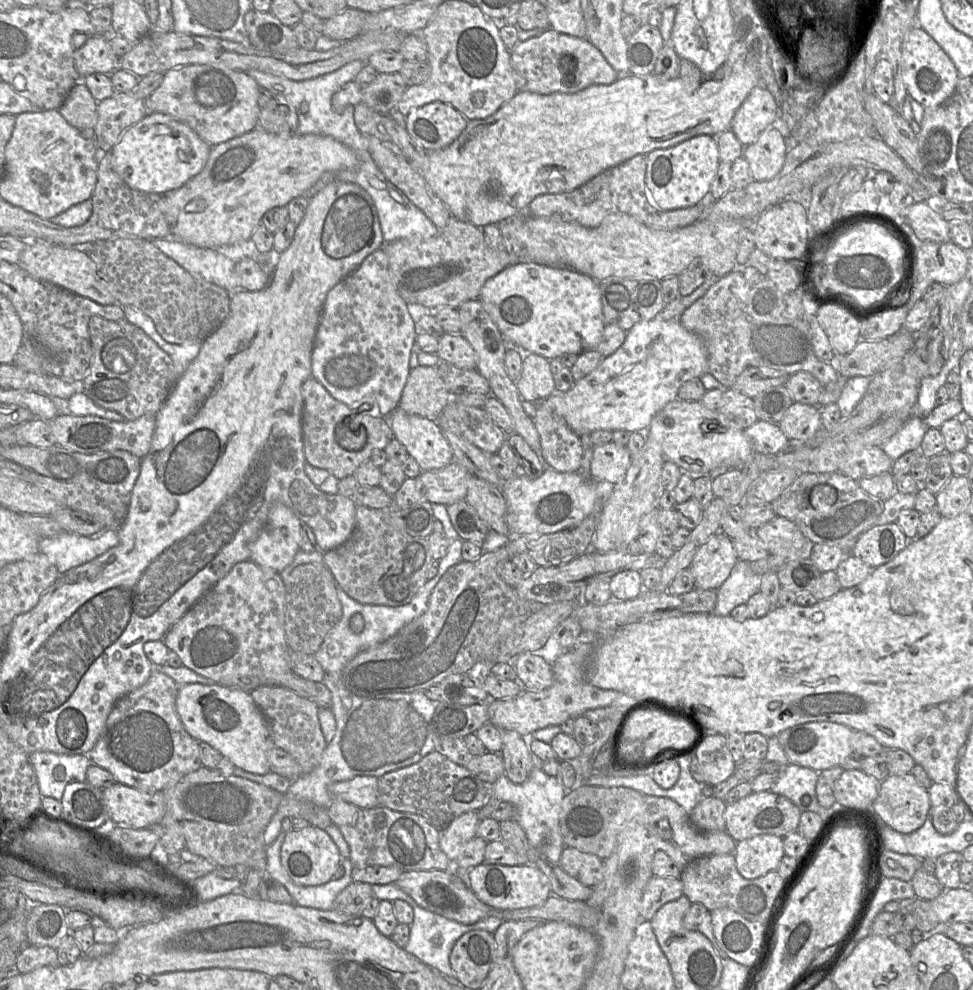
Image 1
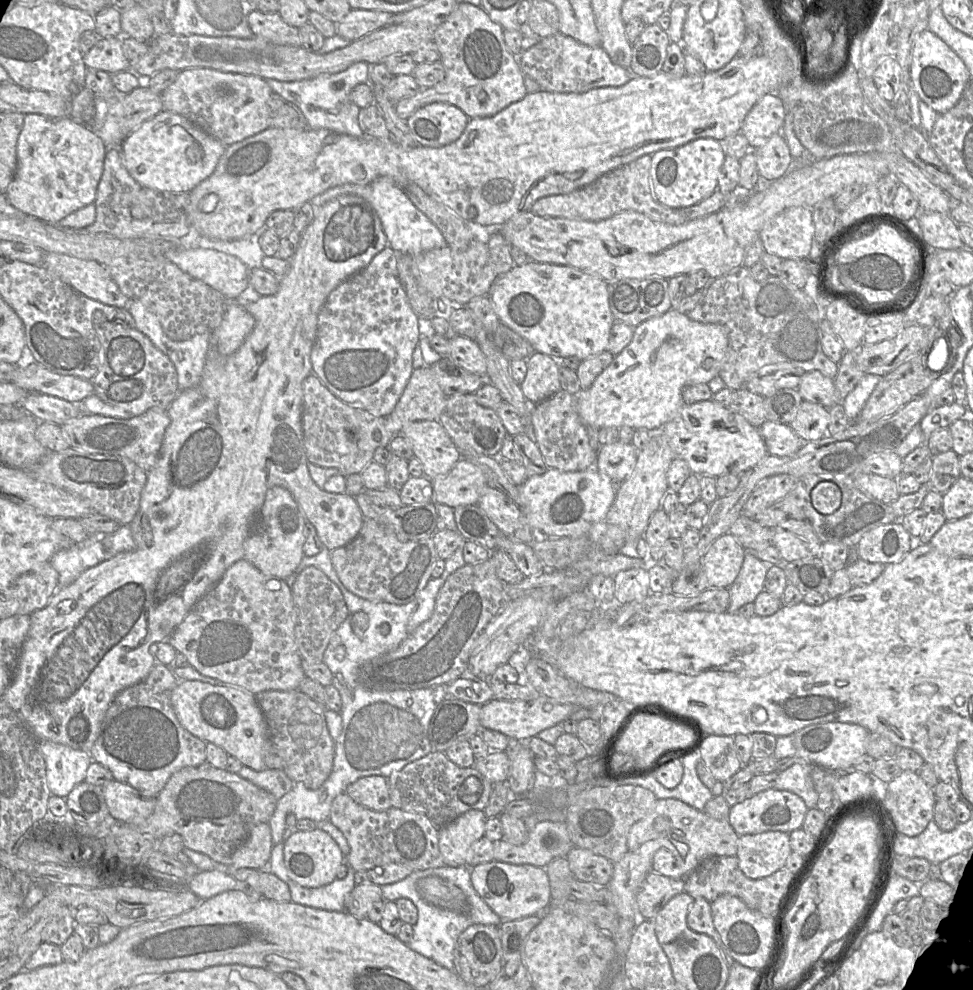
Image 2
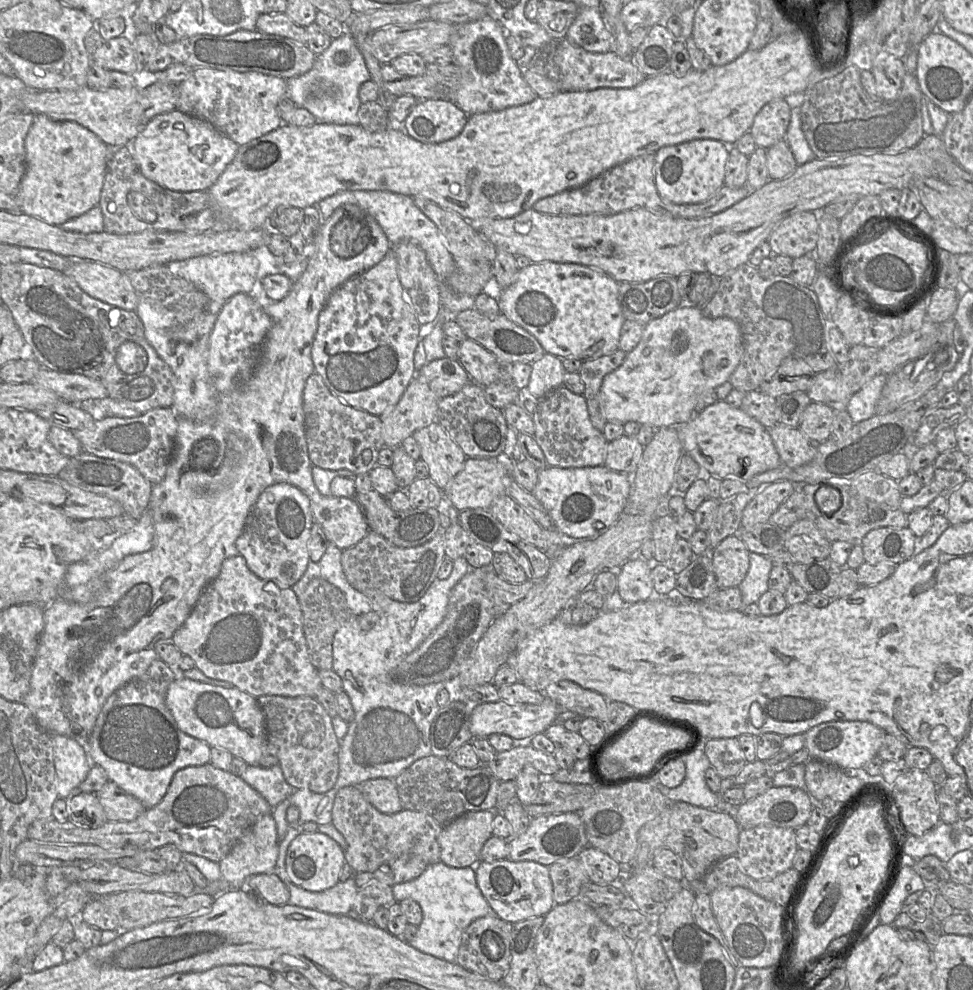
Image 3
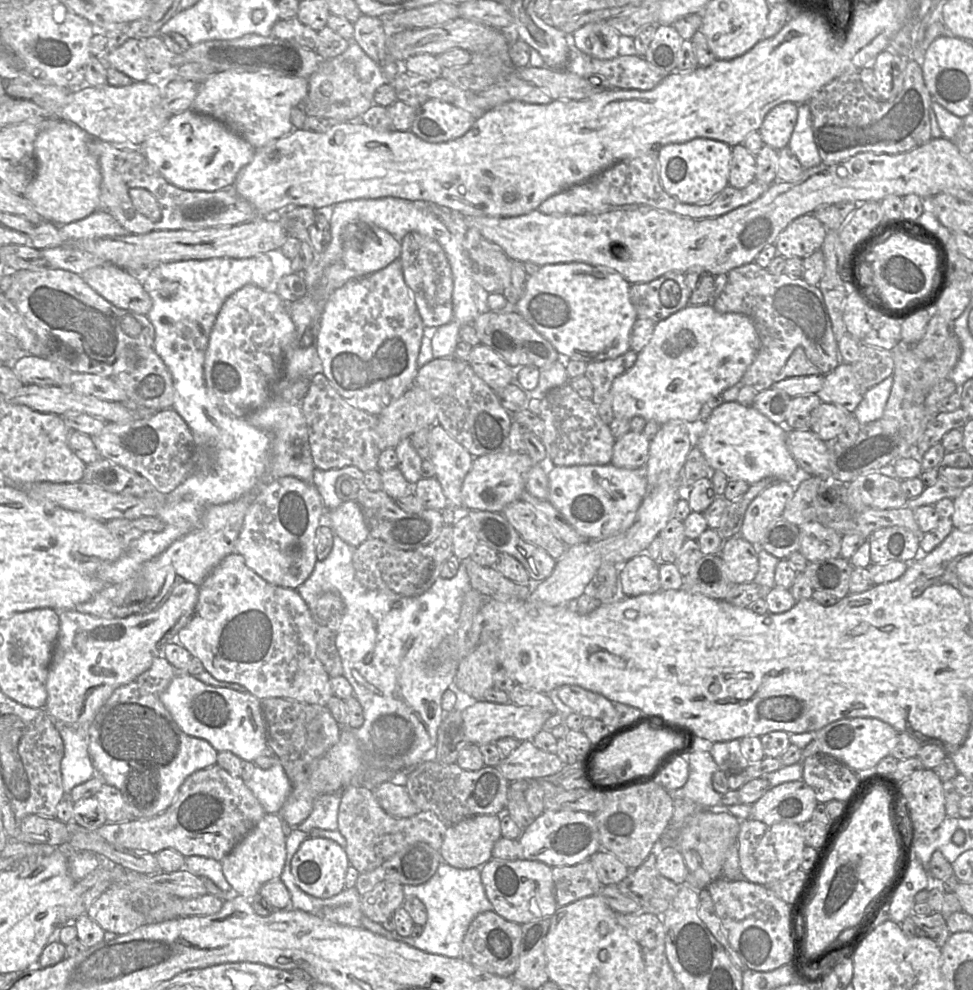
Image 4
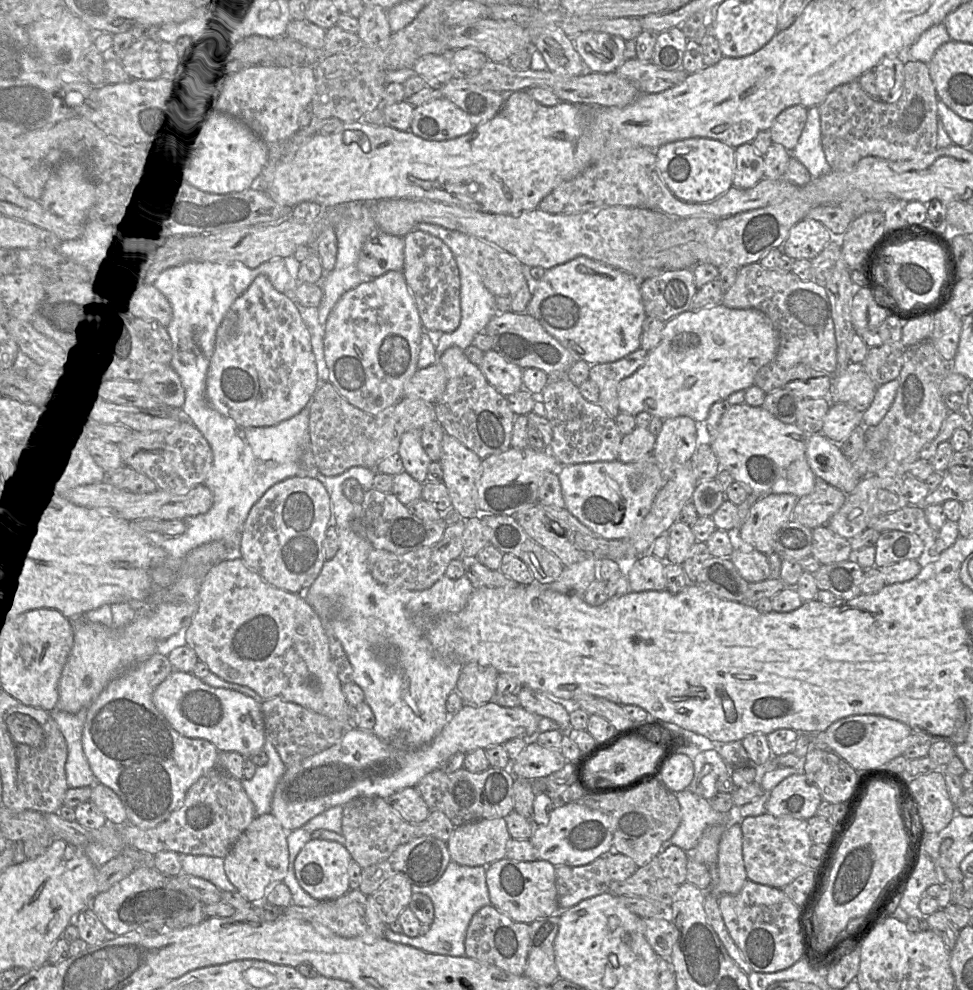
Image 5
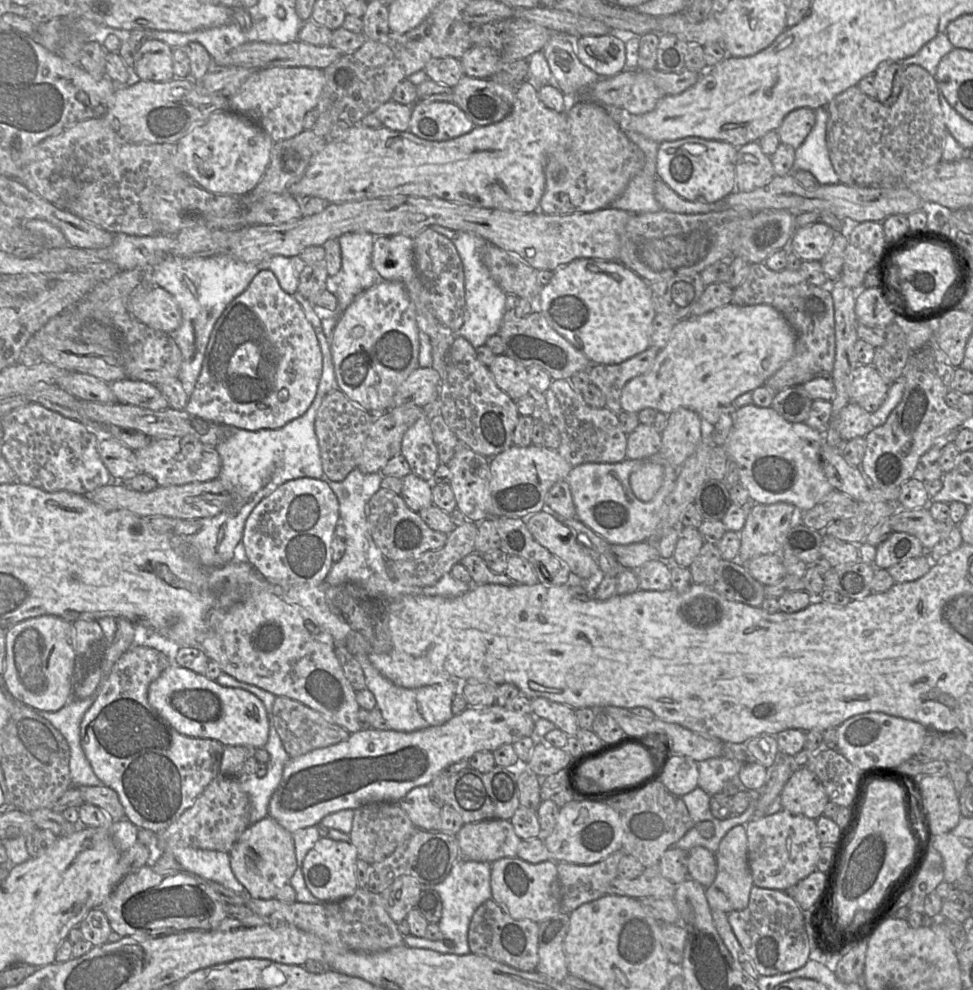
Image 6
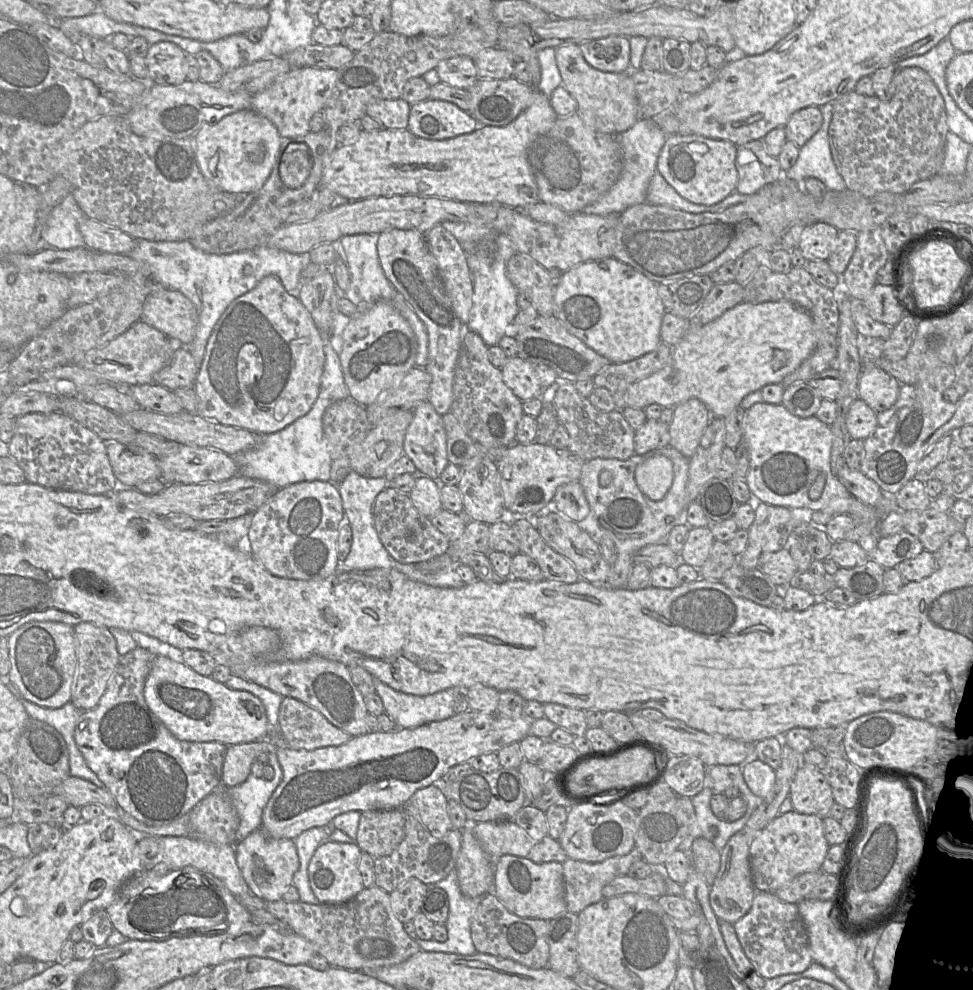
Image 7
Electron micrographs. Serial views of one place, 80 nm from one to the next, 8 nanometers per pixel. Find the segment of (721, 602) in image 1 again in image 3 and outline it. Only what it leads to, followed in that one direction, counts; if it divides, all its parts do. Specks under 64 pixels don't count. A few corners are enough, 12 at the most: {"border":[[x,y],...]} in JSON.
{"border":[[750,552],[749,570],[738,586],[742,607],[769,590],[773,563]]}

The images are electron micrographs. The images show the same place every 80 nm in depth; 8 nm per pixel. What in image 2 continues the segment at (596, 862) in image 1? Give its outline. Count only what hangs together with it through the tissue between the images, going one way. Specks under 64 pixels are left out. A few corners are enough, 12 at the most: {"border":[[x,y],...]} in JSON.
{"border":[[584,848],[566,856],[575,878],[607,886],[614,863]]}

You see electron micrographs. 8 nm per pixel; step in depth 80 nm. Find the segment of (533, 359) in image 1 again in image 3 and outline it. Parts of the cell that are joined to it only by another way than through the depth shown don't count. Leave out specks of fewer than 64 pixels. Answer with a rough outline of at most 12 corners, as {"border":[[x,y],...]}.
{"border":[[545,353],[533,362],[521,395],[540,400],[563,386],[559,357]]}

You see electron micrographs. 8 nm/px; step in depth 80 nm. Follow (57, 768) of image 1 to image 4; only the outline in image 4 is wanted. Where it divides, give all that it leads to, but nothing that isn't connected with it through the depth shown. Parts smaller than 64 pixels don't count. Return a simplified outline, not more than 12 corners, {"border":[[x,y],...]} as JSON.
{"border":[[58,725],[65,798],[96,775],[88,728]]}

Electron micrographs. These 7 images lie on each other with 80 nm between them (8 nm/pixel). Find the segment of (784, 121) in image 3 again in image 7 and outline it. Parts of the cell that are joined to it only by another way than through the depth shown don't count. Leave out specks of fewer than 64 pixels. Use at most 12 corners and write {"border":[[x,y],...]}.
{"border":[[817,106],[792,114],[784,126],[786,138],[799,148],[821,128]]}

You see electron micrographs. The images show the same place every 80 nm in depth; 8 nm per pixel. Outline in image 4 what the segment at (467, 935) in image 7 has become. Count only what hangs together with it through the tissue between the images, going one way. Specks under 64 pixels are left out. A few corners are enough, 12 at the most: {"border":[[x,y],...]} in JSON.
{"border":[[443,861],[403,886],[427,909],[420,936],[400,936],[364,914],[362,927],[427,953],[460,958],[480,913],[494,910],[482,867]]}

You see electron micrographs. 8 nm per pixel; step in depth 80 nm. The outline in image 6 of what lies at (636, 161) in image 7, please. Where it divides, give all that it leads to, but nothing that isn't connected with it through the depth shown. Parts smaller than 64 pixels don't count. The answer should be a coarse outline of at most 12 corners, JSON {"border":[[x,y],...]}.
{"border":[[624,132],[645,165],[610,207],[630,213],[663,209],[654,196],[659,143]]}

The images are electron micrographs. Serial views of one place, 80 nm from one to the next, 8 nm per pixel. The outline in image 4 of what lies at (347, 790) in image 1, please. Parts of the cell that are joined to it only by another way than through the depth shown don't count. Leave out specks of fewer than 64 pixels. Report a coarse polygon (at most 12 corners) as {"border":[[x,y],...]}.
{"border":[[383,782],[373,793],[396,818],[420,812],[403,784]]}

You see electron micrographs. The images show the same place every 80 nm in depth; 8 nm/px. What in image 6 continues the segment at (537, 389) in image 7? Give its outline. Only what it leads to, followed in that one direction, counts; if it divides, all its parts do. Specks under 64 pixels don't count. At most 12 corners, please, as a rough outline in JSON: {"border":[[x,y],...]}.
{"border":[[506,355],[488,366],[514,401],[529,394],[528,369]]}

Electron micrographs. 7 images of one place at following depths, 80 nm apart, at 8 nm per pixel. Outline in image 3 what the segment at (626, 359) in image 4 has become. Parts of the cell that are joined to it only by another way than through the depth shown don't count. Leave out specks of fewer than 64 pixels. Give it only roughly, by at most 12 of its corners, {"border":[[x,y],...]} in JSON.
{"border":[[620,349],[582,363],[579,375],[592,425],[603,432],[600,408],[603,378],[627,353]]}

